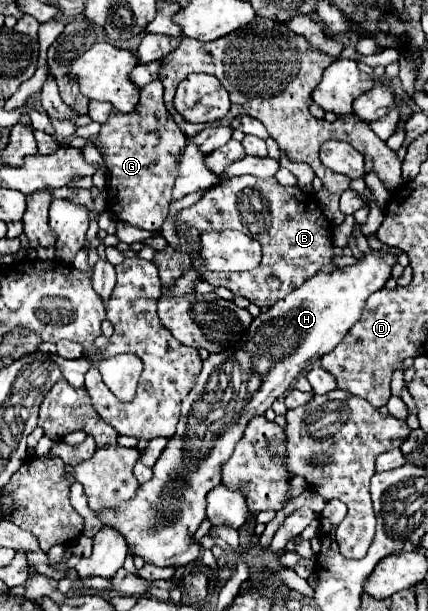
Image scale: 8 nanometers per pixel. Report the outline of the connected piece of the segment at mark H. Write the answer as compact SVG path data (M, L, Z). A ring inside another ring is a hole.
M371 252L365 254L363 260L357 260L355 266L337 268L333 274L315 274L301 288L293 290L275 302L267 312L259 314L235 348L221 354L211 354L207 360L203 360L203 370L195 388L183 398L177 434L169 440L167 448L153 466L153 478L139 486L131 502L123 502L123 506L117 506L117 510L101 510L101 524L113 526L117 532L121 532L129 544L129 550L137 556L143 556L145 562L173 568L191 564L201 554L201 544L193 538L193 534L205 520L205 496L211 488L221 484L223 462L231 458L247 422L253 416L263 416L271 404L291 386L299 372L307 370L307 366L313 366L323 354L329 354L339 344L339 340L343 340L349 328L361 318L361 310L367 298L385 286L395 262L397 258L387 252ZM249 380L259 380L259 386L249 386Z

